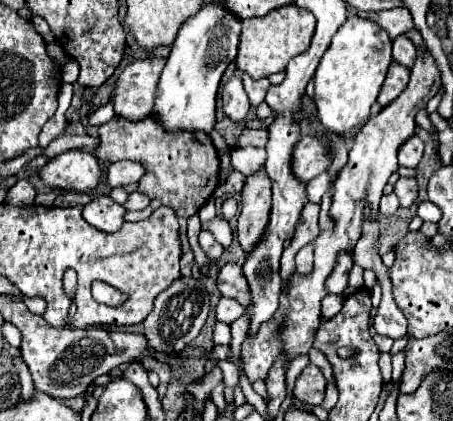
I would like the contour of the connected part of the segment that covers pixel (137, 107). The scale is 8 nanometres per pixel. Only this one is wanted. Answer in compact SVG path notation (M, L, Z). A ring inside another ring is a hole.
M139 59L121 73L113 93L117 115L135 121L153 111L163 65L165 59Z

